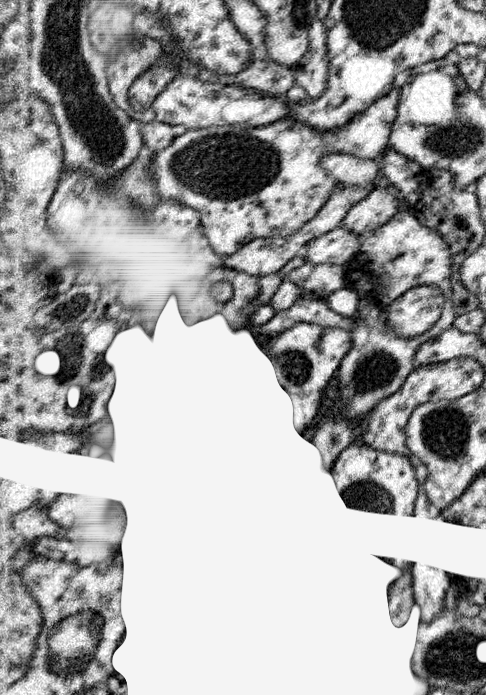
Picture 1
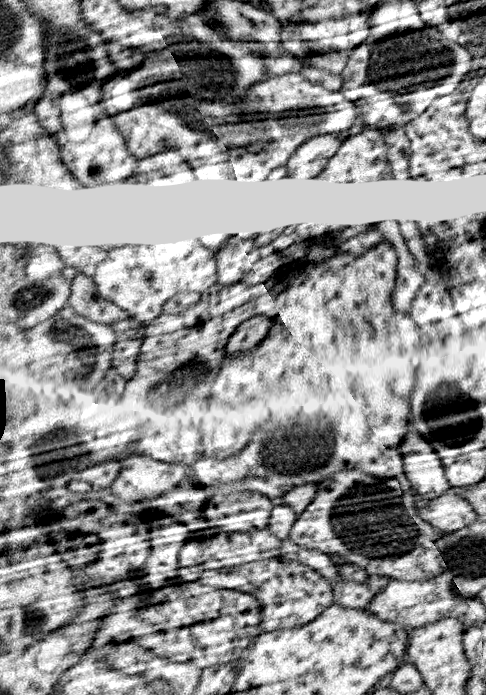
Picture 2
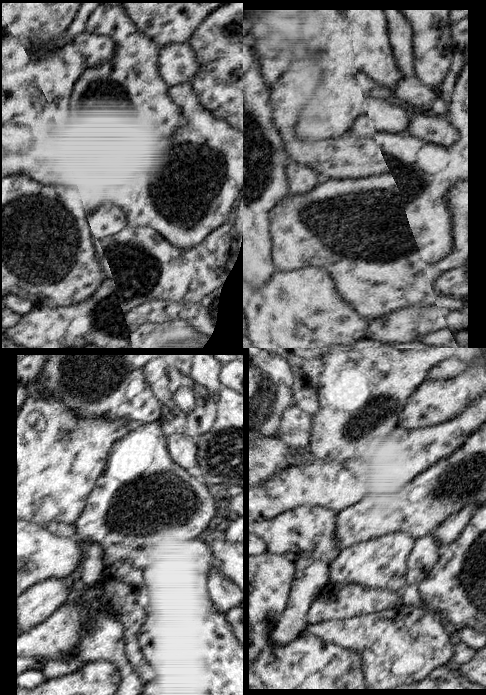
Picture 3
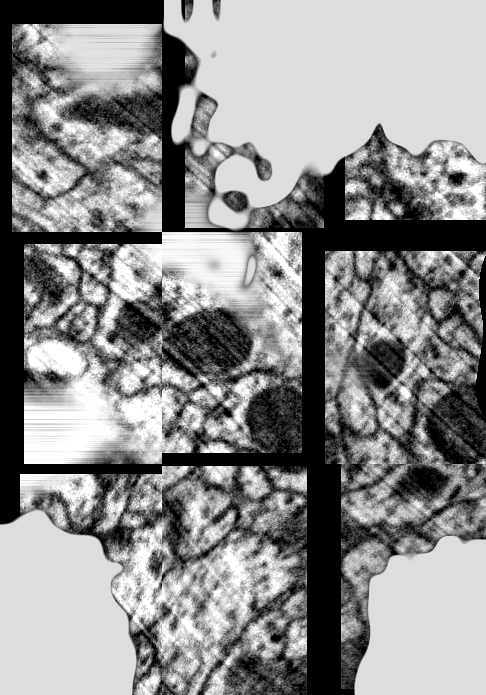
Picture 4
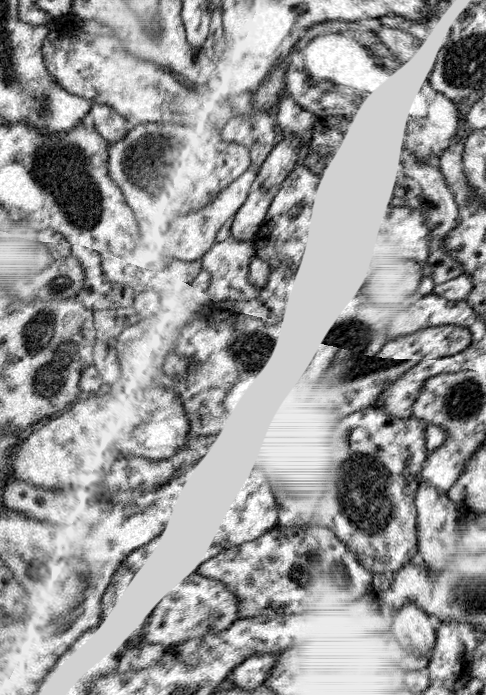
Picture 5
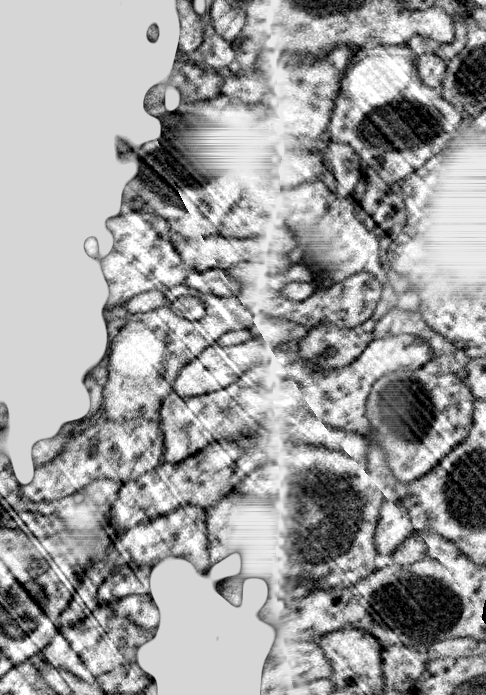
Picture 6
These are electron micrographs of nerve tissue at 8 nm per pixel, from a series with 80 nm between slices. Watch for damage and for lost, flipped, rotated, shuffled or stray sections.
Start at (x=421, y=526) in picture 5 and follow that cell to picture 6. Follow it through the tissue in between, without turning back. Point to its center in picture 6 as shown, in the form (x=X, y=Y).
(x=396, y=523)

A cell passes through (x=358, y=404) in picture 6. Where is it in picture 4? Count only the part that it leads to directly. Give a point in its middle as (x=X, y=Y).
(x=268, y=303)

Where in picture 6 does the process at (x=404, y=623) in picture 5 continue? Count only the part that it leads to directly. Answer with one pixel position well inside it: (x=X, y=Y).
(x=353, y=653)

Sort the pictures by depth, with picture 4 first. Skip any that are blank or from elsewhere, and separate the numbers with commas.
4, 2, 3, 6, 1, 5

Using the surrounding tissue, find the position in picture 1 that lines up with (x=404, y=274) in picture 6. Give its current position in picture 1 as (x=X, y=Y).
(x=471, y=292)

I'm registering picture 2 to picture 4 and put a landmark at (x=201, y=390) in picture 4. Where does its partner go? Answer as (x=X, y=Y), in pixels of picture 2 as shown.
(x=285, y=498)

